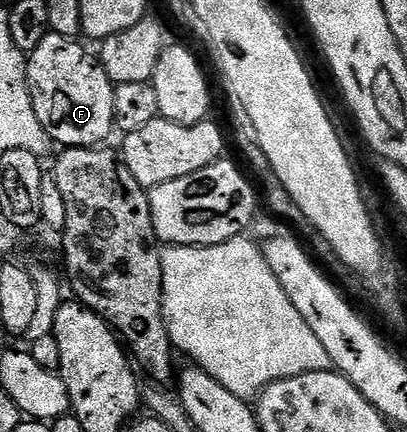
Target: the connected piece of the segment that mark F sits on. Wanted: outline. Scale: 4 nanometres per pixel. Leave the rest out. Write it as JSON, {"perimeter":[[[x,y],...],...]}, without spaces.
{"perimeter":[[[46,33],[44,39],[40,39],[38,46],[28,54],[26,59],[26,82],[30,88],[30,94],[32,95],[32,107],[36,111],[36,119],[40,119],[40,123],[44,127],[44,131],[50,136],[51,142],[57,143],[62,147],[98,147],[103,144],[102,141],[109,133],[115,132],[114,128],[114,116],[112,115],[112,95],[114,94],[114,84],[108,79],[108,75],[104,71],[101,61],[93,52],[89,53],[84,46],[81,45],[81,40],[71,39],[60,35],[59,33]]]}

